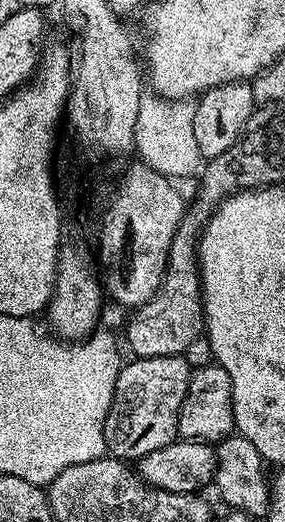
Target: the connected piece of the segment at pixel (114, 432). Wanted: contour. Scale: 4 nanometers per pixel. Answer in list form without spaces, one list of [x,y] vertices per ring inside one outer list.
[[[183,355],[157,356],[156,358],[134,358],[123,363],[116,378],[116,390],[112,398],[112,406],[108,410],[108,418],[104,424],[106,451],[109,455],[127,462],[137,462],[143,456],[152,454],[152,450],[160,450],[160,446],[168,446],[179,439],[178,419],[184,398],[190,385],[190,365]]]

